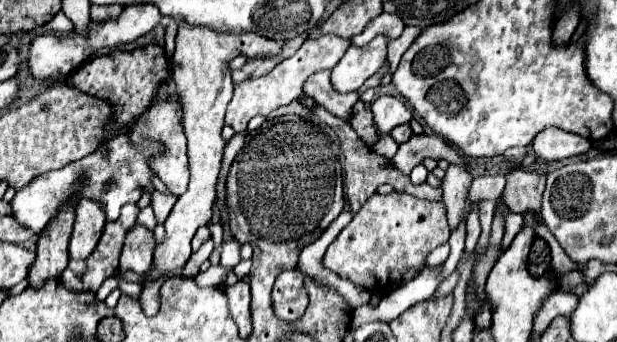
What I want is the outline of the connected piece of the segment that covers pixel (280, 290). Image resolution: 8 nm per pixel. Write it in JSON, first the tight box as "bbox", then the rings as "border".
{"bbox":[272,269,308,321],"border":[[[300,269],[282,271],[272,289],[272,307],[282,321],[296,321],[308,307],[308,291],[304,289],[304,275]]]}

